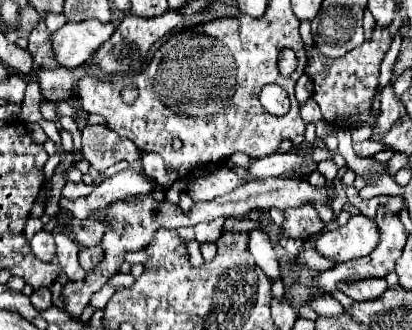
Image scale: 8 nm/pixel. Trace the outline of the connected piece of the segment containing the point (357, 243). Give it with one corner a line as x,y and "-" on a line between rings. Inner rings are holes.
353,215
345,225
315,239
315,249
331,261
349,261
367,255
377,245
377,225
365,215

